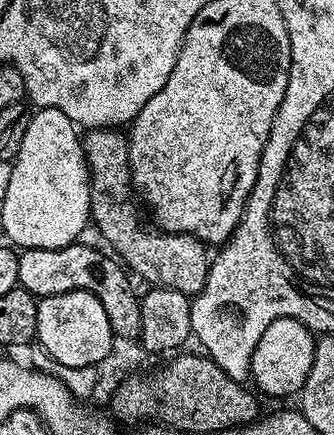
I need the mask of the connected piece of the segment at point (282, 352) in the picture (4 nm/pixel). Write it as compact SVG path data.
M293 318L274 320L262 332L262 340L258 340L258 348L254 348L252 357L251 381L256 381L255 389L261 395L269 394L272 398L288 398L299 395L304 389L304 381L314 364L314 352L317 339L313 331Z

